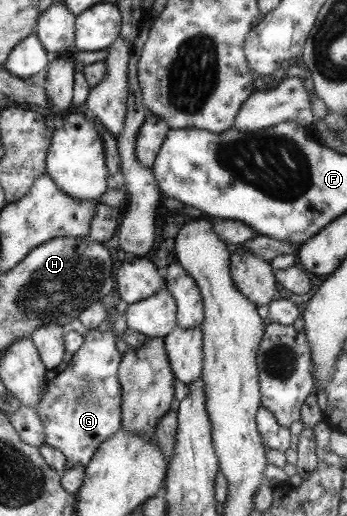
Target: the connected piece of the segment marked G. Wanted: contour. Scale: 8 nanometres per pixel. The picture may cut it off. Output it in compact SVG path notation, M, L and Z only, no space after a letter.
M110 329L89 330L70 361L48 377L46 391L35 405L34 411L43 425L43 442L63 453L74 466L84 468L101 441L121 427L121 389L117 380L121 357Z

